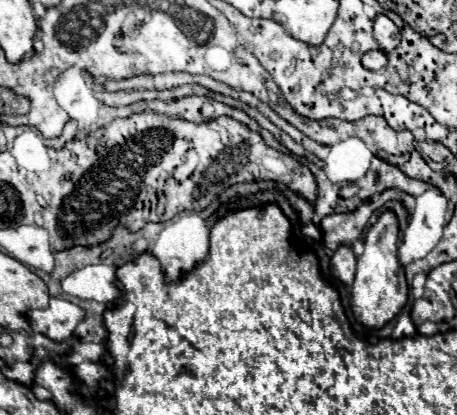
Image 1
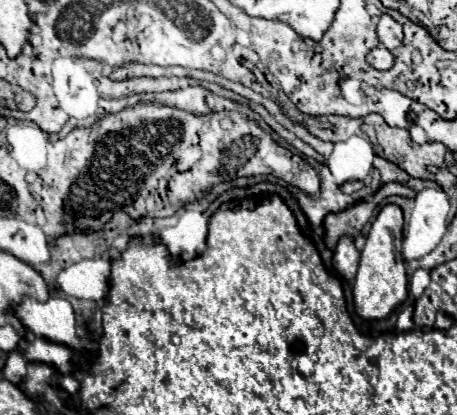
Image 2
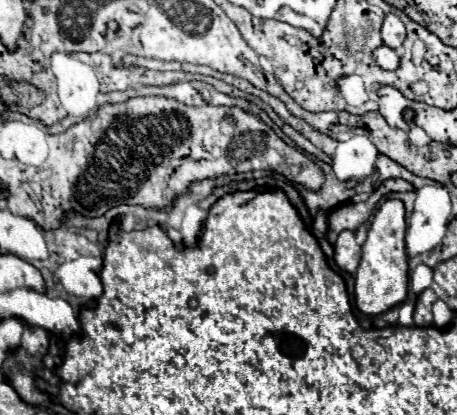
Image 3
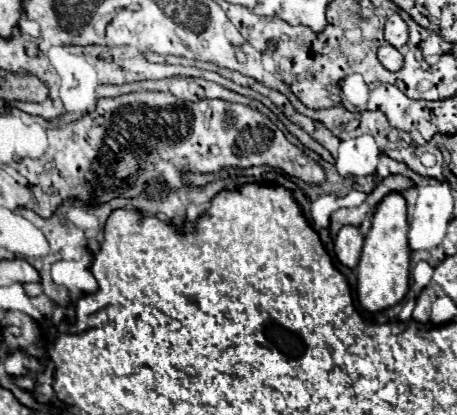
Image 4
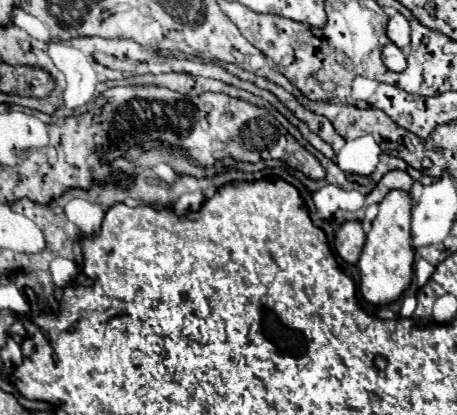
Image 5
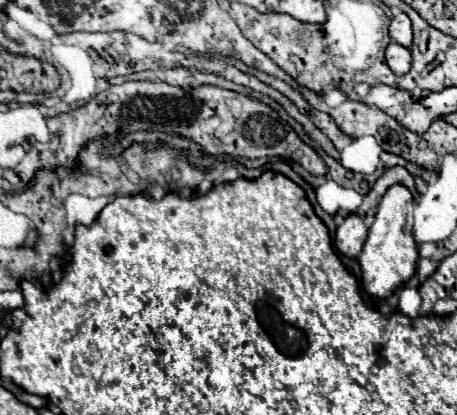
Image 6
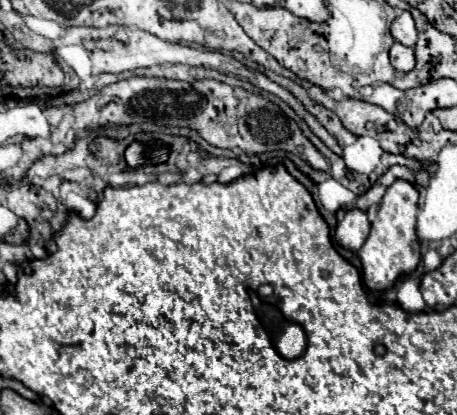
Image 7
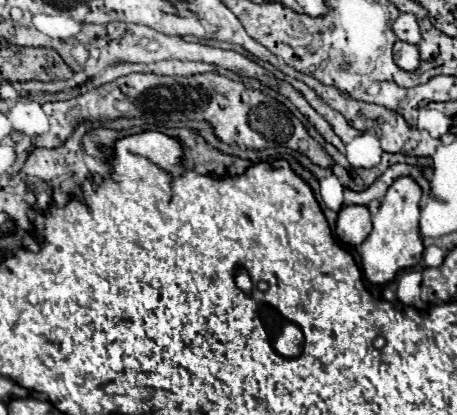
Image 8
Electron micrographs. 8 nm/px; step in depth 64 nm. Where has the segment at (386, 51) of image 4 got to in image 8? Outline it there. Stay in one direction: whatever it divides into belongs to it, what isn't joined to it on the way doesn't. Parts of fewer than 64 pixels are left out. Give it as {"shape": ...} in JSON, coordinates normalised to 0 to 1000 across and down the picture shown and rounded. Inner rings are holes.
{"shape":[[[867,101],[862,106],[862,149],[867,159],[875,159],[880,169],[910,169],[919,154],[919,130],[915,130],[915,111],[906,106],[884,106],[884,101]]]}

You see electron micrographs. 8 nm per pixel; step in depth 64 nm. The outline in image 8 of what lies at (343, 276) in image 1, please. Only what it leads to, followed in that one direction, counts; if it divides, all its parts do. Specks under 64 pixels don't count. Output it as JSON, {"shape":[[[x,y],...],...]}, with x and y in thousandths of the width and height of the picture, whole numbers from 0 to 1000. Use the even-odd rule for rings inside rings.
{"shape":[[[753,496],[740,516],[735,569],[766,593],[788,593],[814,554],[810,511],[801,496]]]}

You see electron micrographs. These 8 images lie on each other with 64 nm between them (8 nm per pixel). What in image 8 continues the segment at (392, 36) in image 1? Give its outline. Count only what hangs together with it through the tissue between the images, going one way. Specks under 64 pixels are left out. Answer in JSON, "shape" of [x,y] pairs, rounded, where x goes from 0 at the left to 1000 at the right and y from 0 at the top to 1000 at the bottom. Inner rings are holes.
{"shape":[[[875,34],[871,48],[858,58],[858,72],[880,101],[893,101],[893,106],[919,101],[919,67],[906,34]]]}

